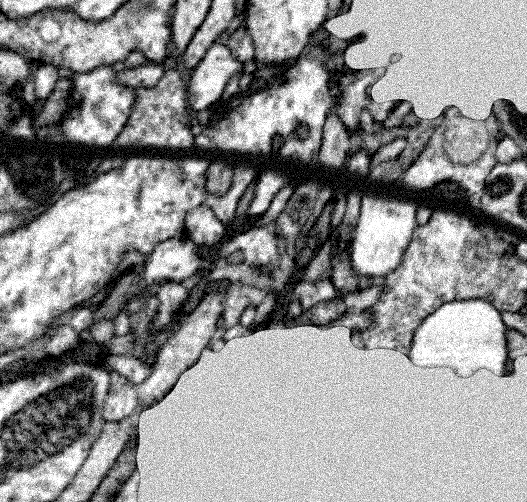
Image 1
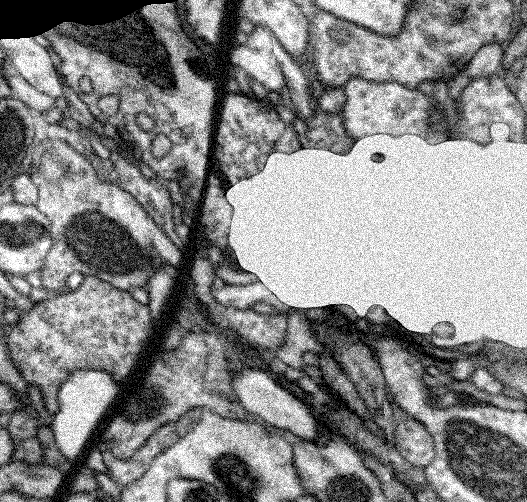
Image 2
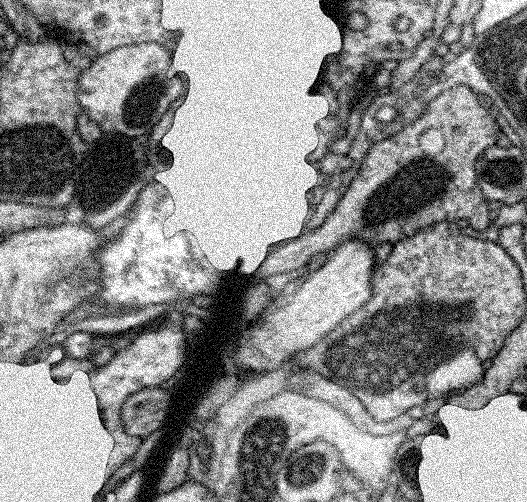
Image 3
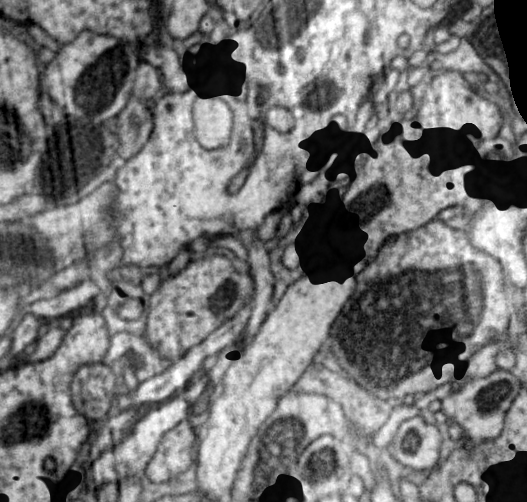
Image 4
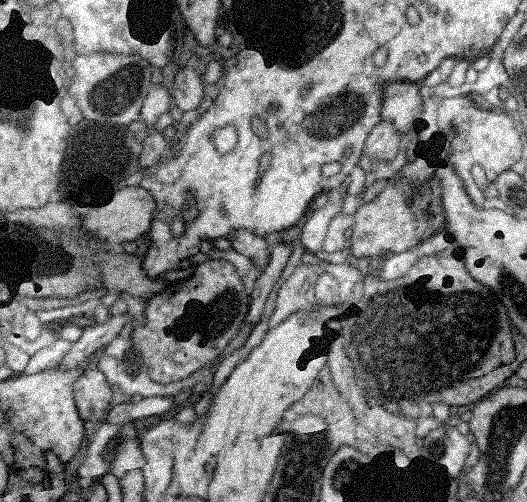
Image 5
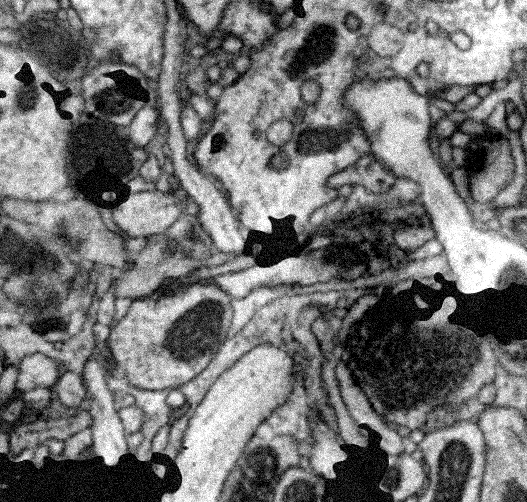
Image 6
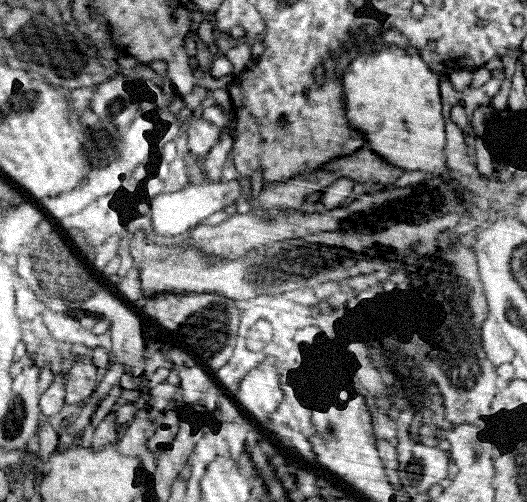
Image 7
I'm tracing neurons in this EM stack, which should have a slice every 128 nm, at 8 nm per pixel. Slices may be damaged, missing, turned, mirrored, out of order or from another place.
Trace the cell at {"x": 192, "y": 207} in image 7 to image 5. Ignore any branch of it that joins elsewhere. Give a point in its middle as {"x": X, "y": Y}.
{"x": 130, "y": 213}

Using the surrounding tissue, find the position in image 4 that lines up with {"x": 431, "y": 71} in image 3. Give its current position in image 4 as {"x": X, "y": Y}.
{"x": 425, "y": 61}

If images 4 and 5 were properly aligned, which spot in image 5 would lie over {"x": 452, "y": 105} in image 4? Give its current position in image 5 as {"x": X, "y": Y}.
{"x": 467, "y": 129}

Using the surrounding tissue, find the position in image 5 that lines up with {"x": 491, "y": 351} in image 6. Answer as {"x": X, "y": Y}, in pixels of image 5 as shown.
{"x": 504, "y": 326}

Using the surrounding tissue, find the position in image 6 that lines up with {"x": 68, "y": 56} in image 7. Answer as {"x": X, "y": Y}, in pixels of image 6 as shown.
{"x": 68, "y": 49}

